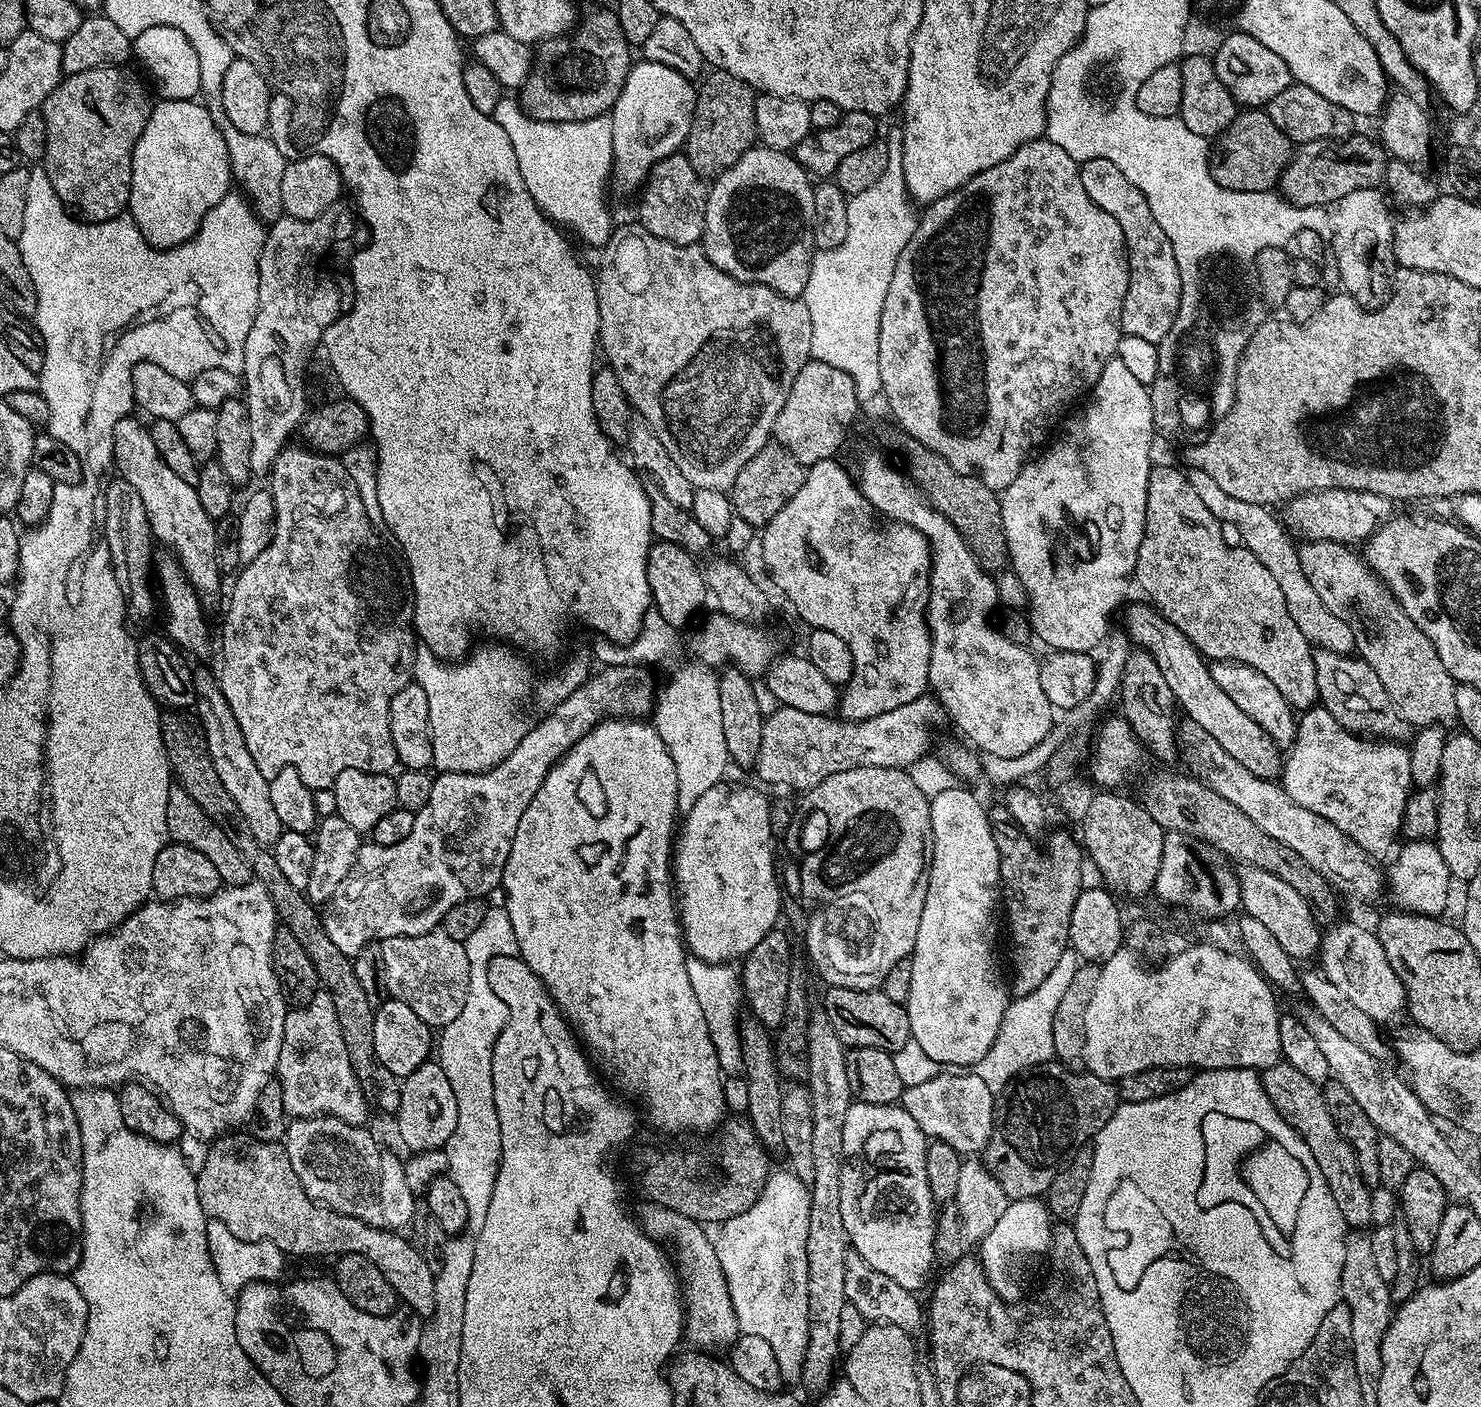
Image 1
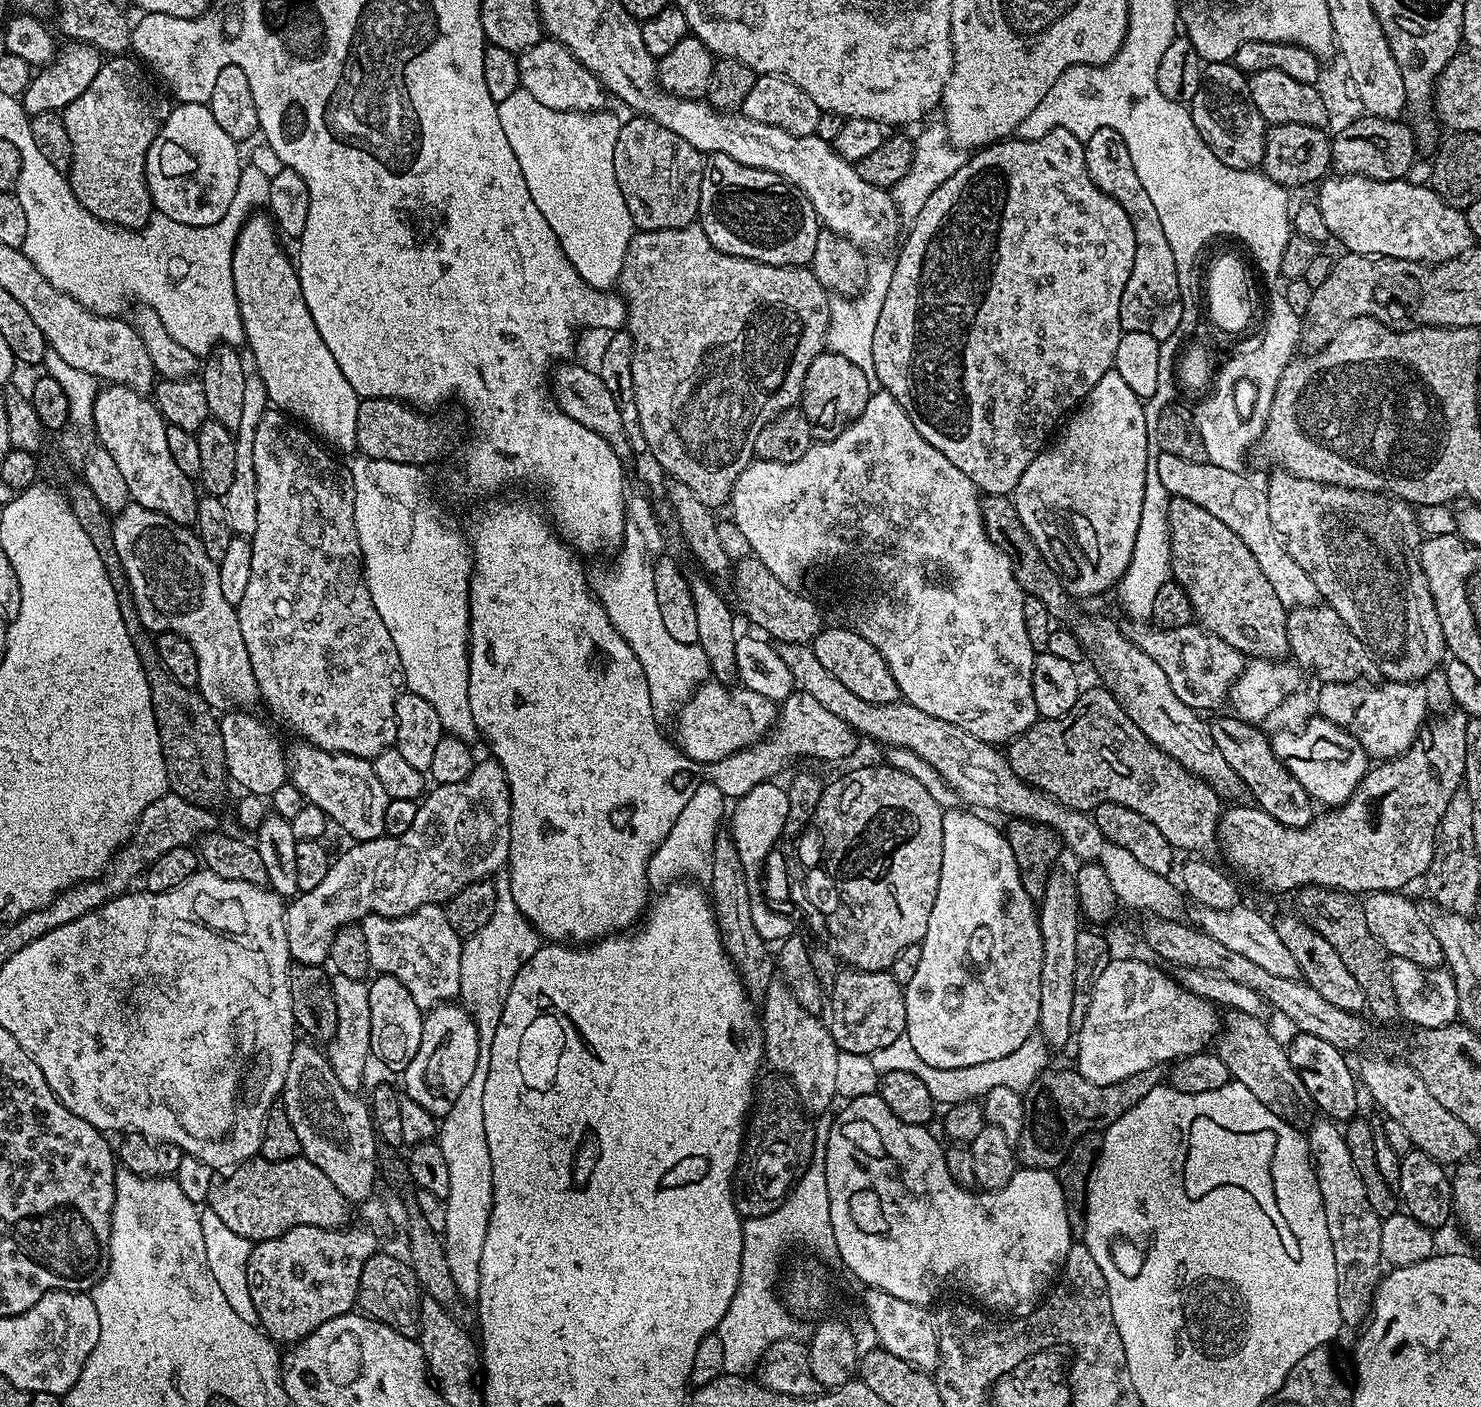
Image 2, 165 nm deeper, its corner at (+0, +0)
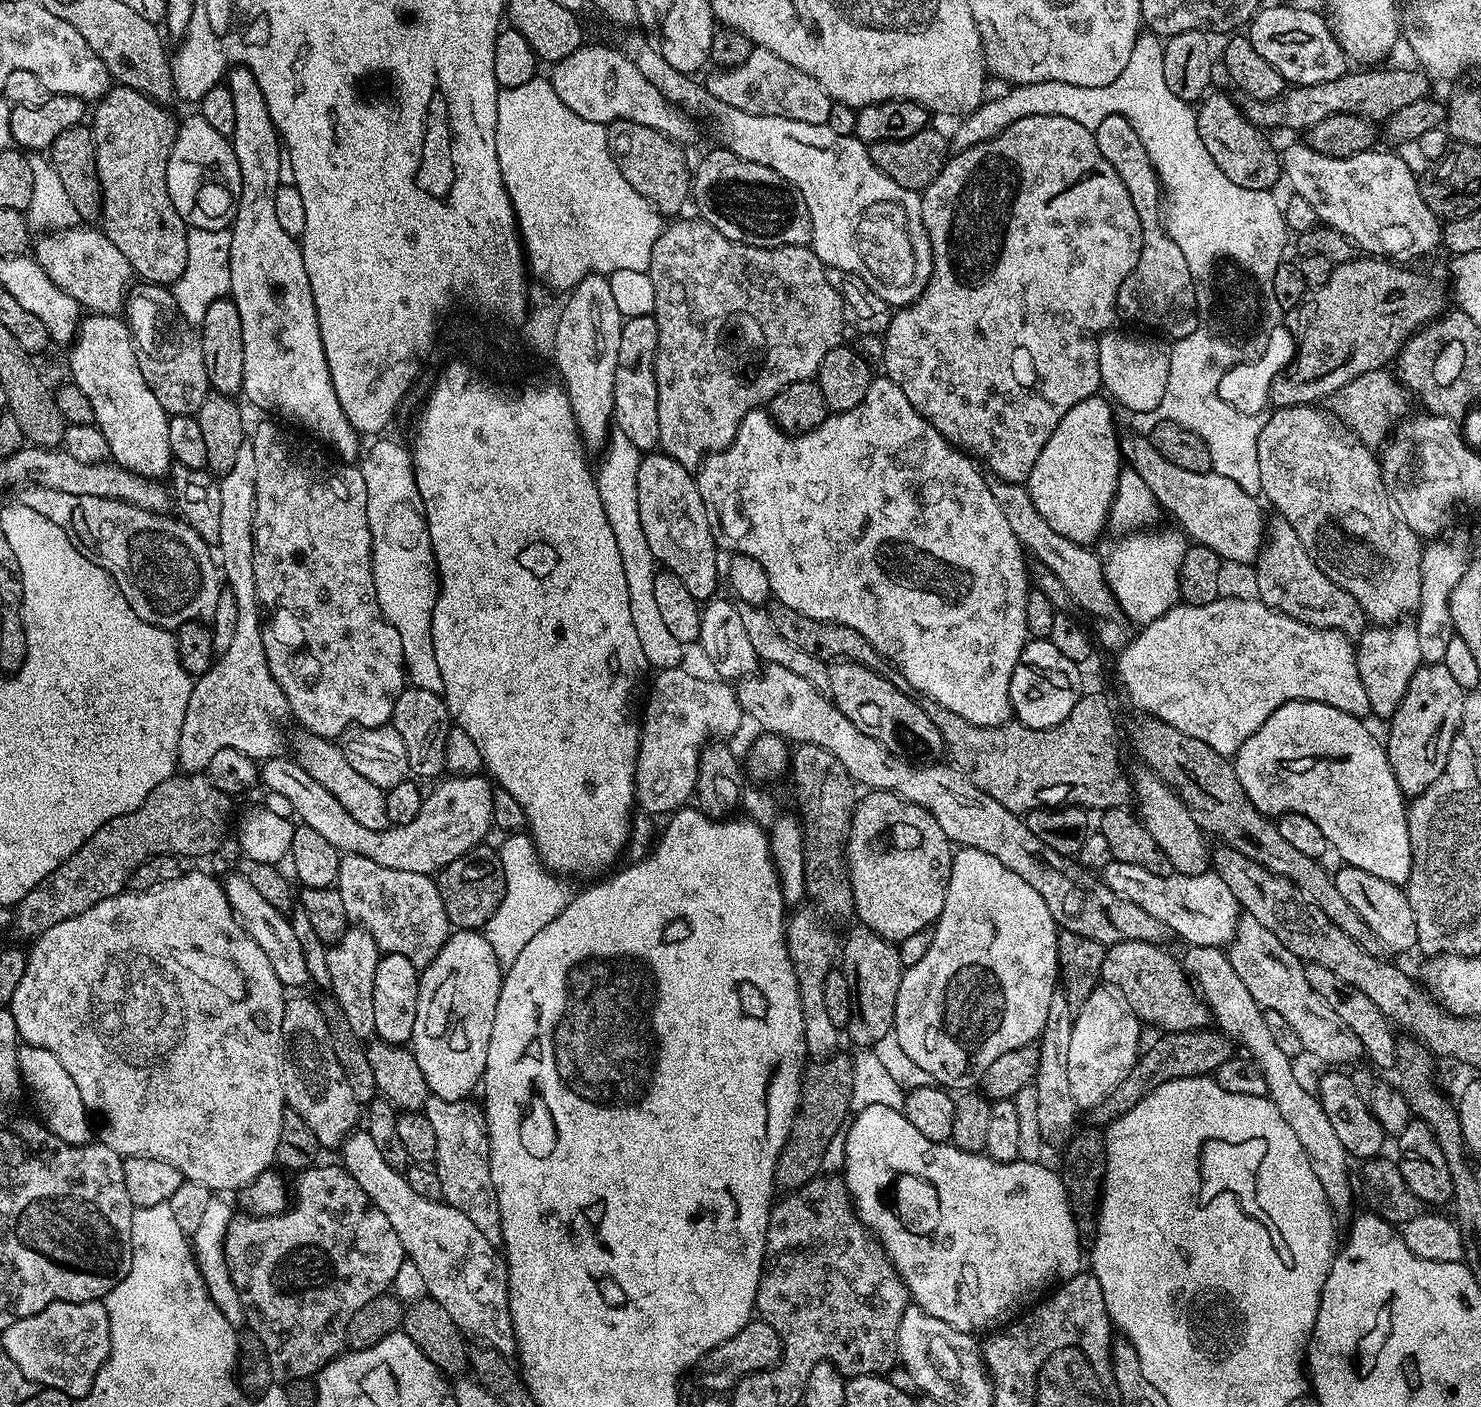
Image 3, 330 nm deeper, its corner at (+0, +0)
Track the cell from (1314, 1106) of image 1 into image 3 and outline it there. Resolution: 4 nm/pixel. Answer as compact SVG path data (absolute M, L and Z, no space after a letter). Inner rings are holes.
M1123 940L1117 944L1107 945L1104 950L1100 979L1109 989L1118 993L1120 999L1128 1005L1128 1009L1134 1013L1137 1020L1145 1025L1153 1024L1154 1027L1160 1028L1156 1030L1163 1030L1164 1032L1192 1032L1196 1028L1208 1028L1210 1024L1208 1007L1200 999L1181 961L1177 957L1175 960L1166 949L1167 947L1158 944L1134 942L1133 940Z

